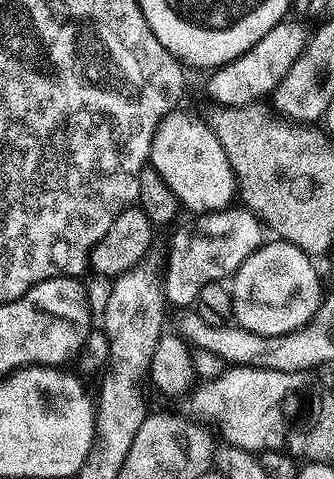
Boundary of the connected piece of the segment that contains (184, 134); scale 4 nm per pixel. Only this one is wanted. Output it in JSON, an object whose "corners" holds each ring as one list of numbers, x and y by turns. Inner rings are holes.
{"corners":[[182,109,171,110,158,122,152,136,148,164,160,172,160,180,176,192,179,203,185,209,187,206,195,210,195,215,225,209,236,198,232,164,228,164,228,156,224,156,224,148,220,148,220,140,216,140,209,121]]}

